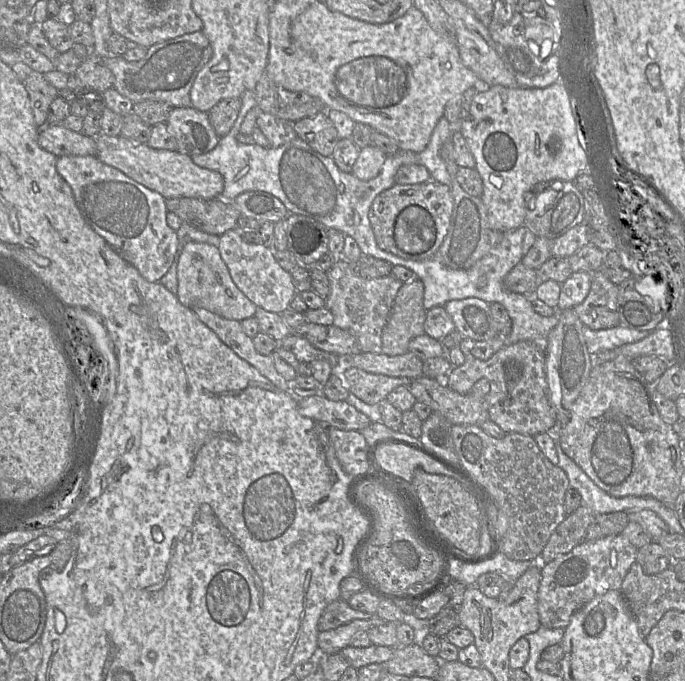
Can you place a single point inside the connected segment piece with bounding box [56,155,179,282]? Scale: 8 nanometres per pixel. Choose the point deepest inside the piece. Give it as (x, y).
(131, 218)

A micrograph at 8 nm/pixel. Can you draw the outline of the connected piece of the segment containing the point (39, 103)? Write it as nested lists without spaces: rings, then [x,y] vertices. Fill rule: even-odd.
[[[22,61],[11,68],[28,93],[36,125],[39,128],[46,126],[48,109],[58,97],[58,90],[45,80],[42,73],[34,71]]]

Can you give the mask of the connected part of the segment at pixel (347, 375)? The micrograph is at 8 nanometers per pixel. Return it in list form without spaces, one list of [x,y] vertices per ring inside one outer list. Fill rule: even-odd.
[[[355,367],[340,370],[340,374],[349,392],[368,405],[379,404],[394,389],[400,386],[409,387],[412,382],[406,377],[373,374]]]

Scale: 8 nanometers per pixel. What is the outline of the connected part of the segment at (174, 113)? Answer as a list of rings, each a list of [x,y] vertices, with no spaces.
[[[192,107],[172,108],[166,124],[177,141],[177,151],[190,157],[211,151],[220,140],[208,112]]]

